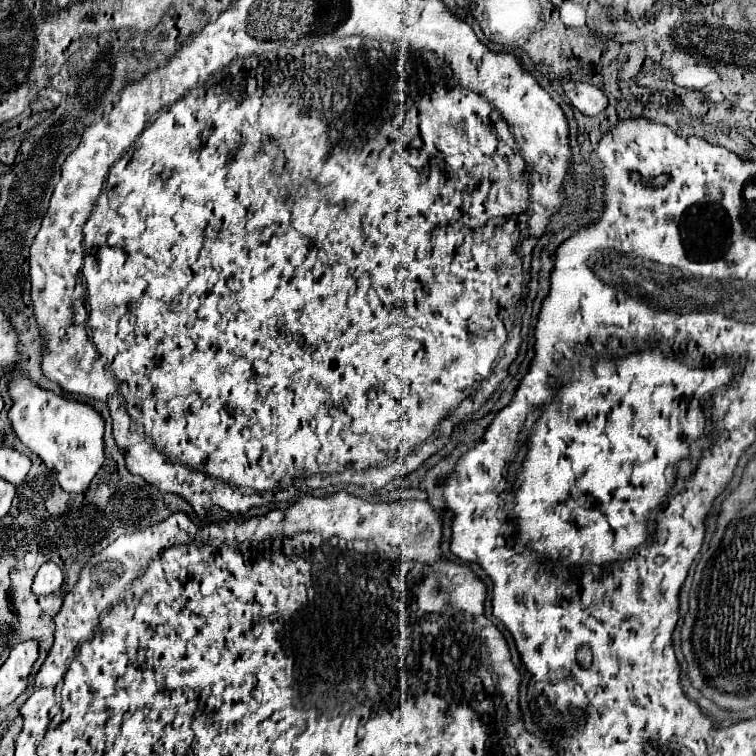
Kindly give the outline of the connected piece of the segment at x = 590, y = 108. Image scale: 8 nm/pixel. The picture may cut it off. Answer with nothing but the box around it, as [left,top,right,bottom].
[565,81,609,115]

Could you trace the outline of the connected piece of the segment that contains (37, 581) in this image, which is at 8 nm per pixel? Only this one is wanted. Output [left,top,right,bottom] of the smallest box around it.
[31,563,63,595]

